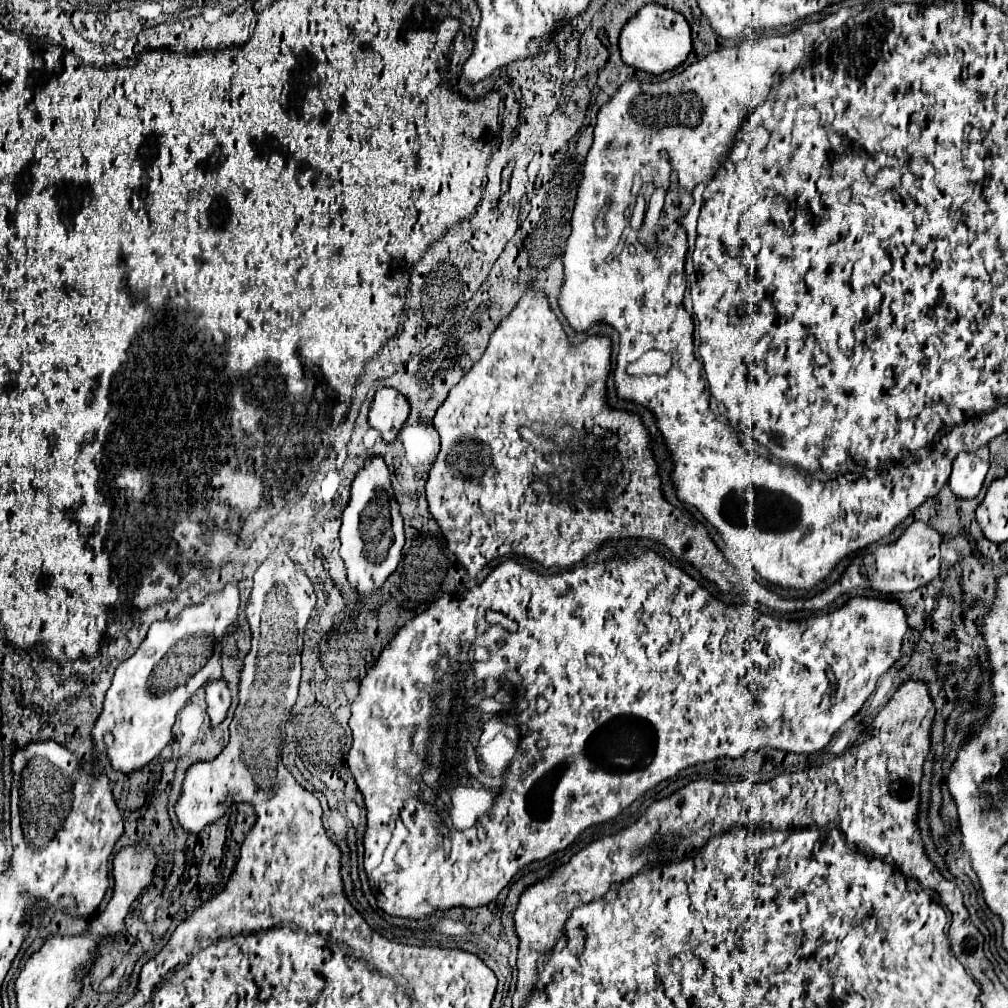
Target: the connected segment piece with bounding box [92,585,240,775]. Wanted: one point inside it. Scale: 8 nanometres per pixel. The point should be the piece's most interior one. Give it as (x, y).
(177, 656)

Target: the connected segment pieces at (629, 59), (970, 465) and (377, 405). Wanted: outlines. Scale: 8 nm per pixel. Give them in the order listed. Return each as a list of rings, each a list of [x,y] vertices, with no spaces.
[[[648,3],[624,25],[620,33],[620,51],[622,61],[634,71],[664,75],[680,67],[692,53],[692,31],[680,13],[656,3]]]
[[[958,453],[956,461],[952,463],[952,475],[948,485],[956,497],[970,499],[980,493],[986,473],[988,463],[976,453]]]
[[[384,387],[384,389],[376,391],[376,397],[370,407],[368,423],[372,429],[376,429],[380,433],[380,437],[386,443],[392,443],[398,437],[398,433],[408,417],[408,411],[410,411],[410,407],[408,407],[408,401],[404,399],[404,395],[400,395],[396,389]]]

